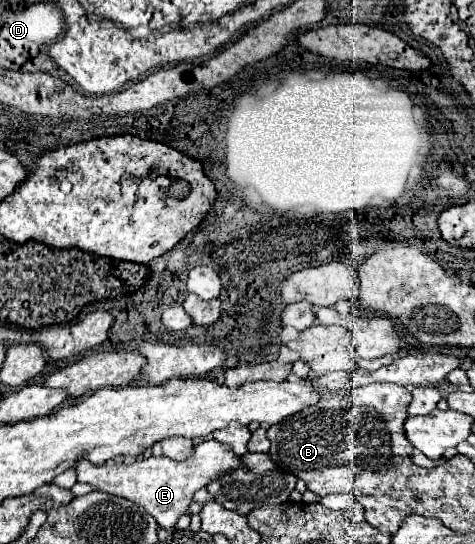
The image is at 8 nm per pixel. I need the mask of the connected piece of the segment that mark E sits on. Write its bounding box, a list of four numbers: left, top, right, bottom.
[75,440,243,528]

